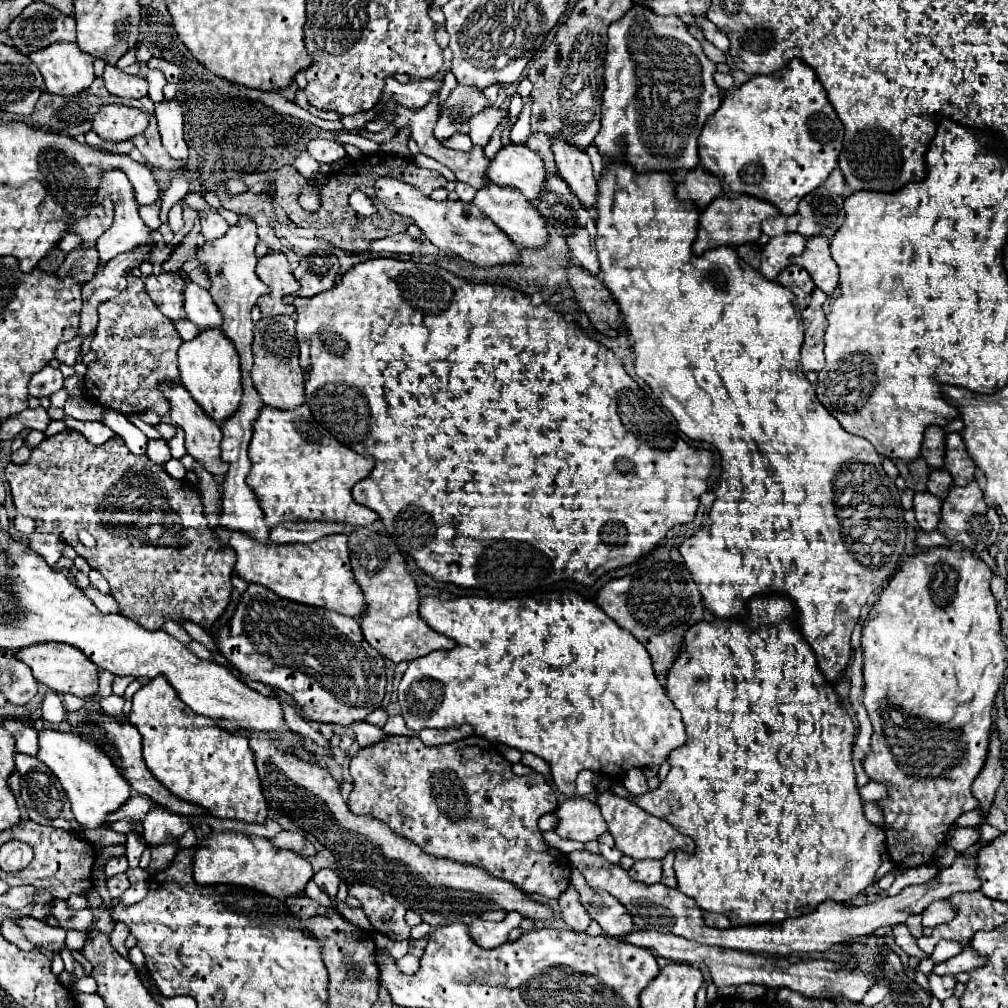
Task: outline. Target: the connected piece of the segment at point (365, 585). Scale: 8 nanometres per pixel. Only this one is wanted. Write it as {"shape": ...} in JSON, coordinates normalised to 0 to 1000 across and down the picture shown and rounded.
{"shape":[[[365,524],[349,526],[349,530],[345,532],[345,544],[351,573],[363,593],[363,609],[357,611],[357,623],[369,643],[373,643],[381,653],[389,655],[391,659],[399,655],[407,657],[431,645],[450,643],[450,637],[444,631],[431,627],[417,613],[415,609],[417,593],[413,577],[407,571],[395,542],[385,532],[373,530],[371,526]]]}

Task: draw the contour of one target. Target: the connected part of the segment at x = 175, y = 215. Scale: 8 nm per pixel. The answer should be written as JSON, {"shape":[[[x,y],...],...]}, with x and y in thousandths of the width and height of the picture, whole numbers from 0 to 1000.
{"shape":[[[175,200],[169,210],[167,210],[167,220],[169,220],[169,226],[171,230],[177,230],[181,224],[183,224],[183,218],[181,218],[181,204]]]}

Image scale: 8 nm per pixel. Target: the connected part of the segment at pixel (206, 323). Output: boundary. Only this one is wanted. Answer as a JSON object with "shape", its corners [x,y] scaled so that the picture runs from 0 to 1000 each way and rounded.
{"shape":[[[185,278],[183,284],[183,308],[185,308],[185,315],[194,323],[198,323],[200,327],[220,323],[220,312],[212,304],[206,288],[198,286],[188,278]]]}

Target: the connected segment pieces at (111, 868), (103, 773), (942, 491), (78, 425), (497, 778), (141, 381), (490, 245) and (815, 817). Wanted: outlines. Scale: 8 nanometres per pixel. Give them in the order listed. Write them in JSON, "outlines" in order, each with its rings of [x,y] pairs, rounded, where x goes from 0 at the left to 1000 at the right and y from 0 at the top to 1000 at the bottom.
{"outlines":[[[[115,849],[115,851],[107,851],[105,855],[105,869],[113,869],[113,867],[119,867],[119,865],[125,865],[127,863],[127,855],[125,855],[125,849]]],[[[40,724],[36,752],[56,768],[56,772],[60,774],[62,782],[67,788],[75,813],[83,821],[103,819],[105,808],[113,806],[129,792],[129,778],[121,774],[121,768],[111,758],[111,754],[103,746],[99,746],[93,738],[85,736],[73,726]]],[[[937,464],[925,466],[925,468],[921,470],[921,478],[919,478],[921,488],[925,488],[927,492],[931,492],[933,496],[937,496],[937,494],[938,494],[942,480],[944,480],[944,472],[942,472]]],[[[65,411],[62,417],[68,426],[80,429],[82,433],[93,441],[101,440],[115,432],[113,428],[103,423],[100,419],[79,418]]],[[[383,730],[383,734],[377,734],[373,738],[365,740],[365,742],[357,742],[355,744],[355,748],[347,754],[347,770],[351,772],[351,782],[349,782],[347,792],[345,792],[345,802],[351,808],[379,813],[391,827],[395,827],[395,829],[411,835],[413,839],[419,841],[419,845],[423,845],[423,847],[427,847],[431,851],[446,851],[446,853],[462,857],[462,859],[474,859],[474,861],[482,863],[484,867],[488,867],[490,871],[506,873],[506,875],[514,877],[514,881],[520,883],[522,887],[540,887],[544,891],[554,891],[562,883],[562,879],[565,877],[563,849],[558,847],[558,845],[556,845],[556,849],[550,849],[552,843],[548,843],[546,839],[542,839],[542,835],[538,831],[538,825],[534,823],[534,812],[538,808],[542,808],[542,806],[550,806],[550,802],[552,802],[550,782],[534,766],[524,768],[524,770],[512,770],[508,766],[508,758],[484,734],[480,734],[478,730],[464,730],[460,734],[454,734],[454,736],[448,736],[448,738],[442,738],[442,740],[421,740],[415,732]]],[[[131,272],[127,274],[125,288],[105,298],[97,306],[97,312],[99,319],[91,337],[91,347],[95,347],[97,357],[87,363],[87,371],[83,375],[85,395],[117,409],[150,407],[162,414],[170,403],[161,395],[157,379],[161,375],[179,377],[176,349],[181,337],[171,317],[163,315],[145,292],[143,280]]],[[[375,177],[371,183],[373,196],[389,210],[409,216],[409,220],[419,228],[419,236],[425,236],[437,250],[446,254],[456,254],[472,264],[492,264],[498,260],[514,260],[514,246],[498,232],[482,214],[466,200],[458,198],[438,198],[433,200],[421,194],[413,185],[403,183],[393,177]]],[[[758,589],[744,593],[740,605],[742,609],[738,617],[706,613],[690,617],[688,621],[685,621],[685,625],[681,625],[677,633],[677,645],[669,655],[665,669],[661,671],[661,688],[669,696],[669,700],[677,706],[677,716],[681,720],[683,734],[681,738],[669,742],[663,748],[665,766],[661,774],[651,784],[633,790],[631,798],[635,802],[641,802],[647,810],[659,812],[661,815],[671,819],[677,827],[687,829],[692,839],[688,845],[679,843],[670,845],[668,861],[673,873],[673,883],[688,891],[692,899],[696,899],[696,903],[722,907],[726,917],[760,917],[760,915],[766,917],[776,915],[782,909],[802,907],[821,891],[829,895],[845,895],[855,883],[859,883],[867,875],[869,863],[873,861],[875,855],[873,845],[877,843],[879,827],[875,819],[865,817],[857,810],[855,792],[849,782],[849,768],[843,754],[849,724],[843,708],[831,694],[825,677],[821,677],[815,665],[812,663],[808,647],[794,627],[794,621],[790,617],[792,605],[788,597],[776,589]]]]}

